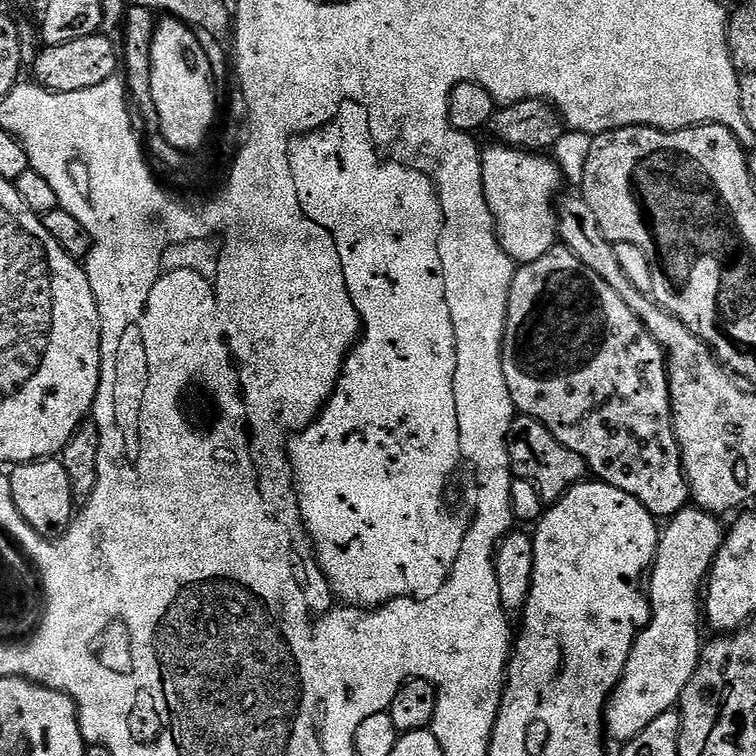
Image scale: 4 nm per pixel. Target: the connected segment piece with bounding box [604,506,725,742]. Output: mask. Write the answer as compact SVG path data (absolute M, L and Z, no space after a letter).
M689 506L683 508L678 515L671 517L671 519L665 523L668 525L663 525L660 534L660 541L656 547L656 559L652 562L650 575L646 580L646 595L650 609L648 624L645 628L640 630L638 635L636 635L636 641L630 650L630 658L626 662L626 670L622 674L622 678L618 682L618 686L614 691L612 691L611 696L609 696L608 705L604 708L604 727L609 741L620 740L619 742L627 742L634 738L638 738L638 734L642 734L642 730L646 730L646 726L650 726L650 722L654 722L654 718L659 718L662 714L673 711L673 709L679 705L682 690L686 690L686 682L690 682L690 678L698 666L698 662L700 661L700 649L702 647L702 639L700 640L700 620L702 624L702 585L708 579L708 574L712 570L712 559L718 554L720 543L724 540L725 534L725 529L723 527L720 528L720 524L716 520L719 519L717 519L713 513L703 512L700 508Z

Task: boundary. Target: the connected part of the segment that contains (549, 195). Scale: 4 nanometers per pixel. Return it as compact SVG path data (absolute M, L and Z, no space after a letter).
M499 142L493 145L483 149L480 165L484 197L496 223L496 237L502 250L517 265L538 262L542 254L558 244L556 202L562 192L560 168L547 155L509 148Z

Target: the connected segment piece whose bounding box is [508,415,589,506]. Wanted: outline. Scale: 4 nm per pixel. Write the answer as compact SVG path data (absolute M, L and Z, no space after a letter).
M517 415L508 431L508 457L513 477L530 482L534 490L544 499L545 505L551 506L565 496L575 484L581 483L589 475L588 464L574 450L562 446L538 422L529 416Z

